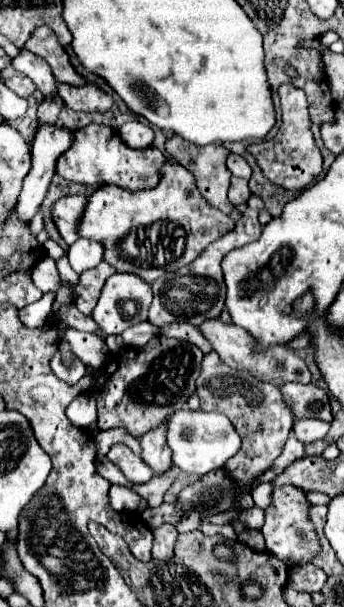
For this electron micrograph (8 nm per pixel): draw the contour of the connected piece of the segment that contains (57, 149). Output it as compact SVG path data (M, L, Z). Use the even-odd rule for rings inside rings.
M39 124L31 150L33 166L31 172L25 176L23 190L17 202L17 214L23 224L29 224L37 214L55 174L55 160L69 148L69 144L71 130L51 124Z

